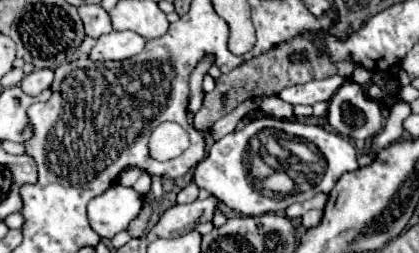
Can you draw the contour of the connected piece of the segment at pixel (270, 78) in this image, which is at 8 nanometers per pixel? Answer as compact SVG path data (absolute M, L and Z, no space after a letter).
M311 33L299 35L293 41L281 43L275 49L267 51L265 55L259 55L259 57L255 57L255 59L239 65L231 73L221 75L217 79L215 89L205 95L203 107L195 113L193 125L199 131L209 131L215 121L219 121L223 115L227 115L229 111L233 111L245 99L255 99L255 97L263 97L263 95L265 97L267 95L277 95L285 87L291 87L291 85L297 85L297 83L307 83L307 81L313 81L313 79L325 79L325 77L333 77L333 75L351 77L351 73L353 73L355 67L357 65L351 63L351 61L345 61L345 63L327 61L327 57L317 47L317 43L315 43L315 39L313 39Z

